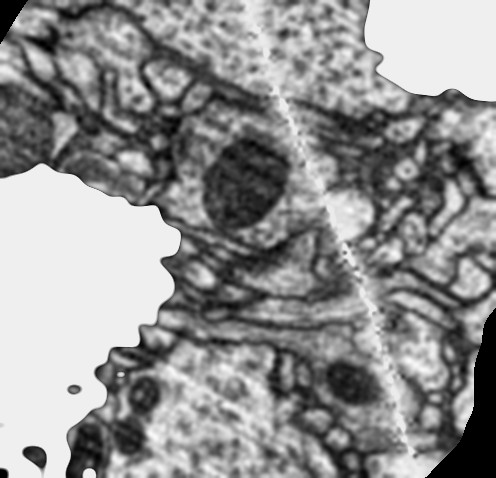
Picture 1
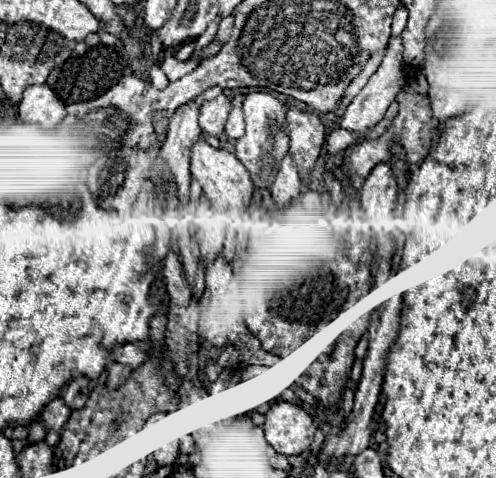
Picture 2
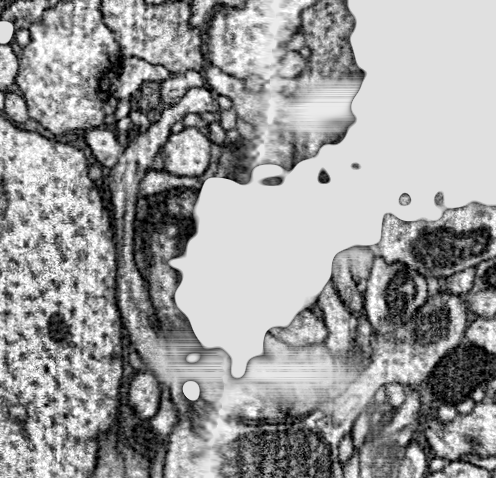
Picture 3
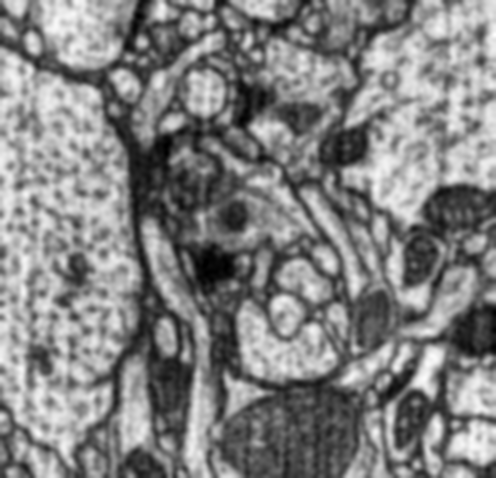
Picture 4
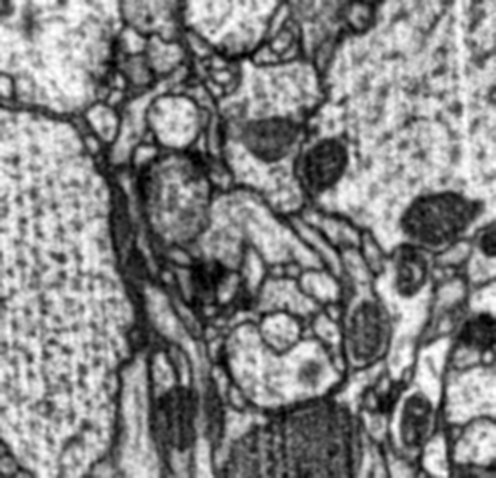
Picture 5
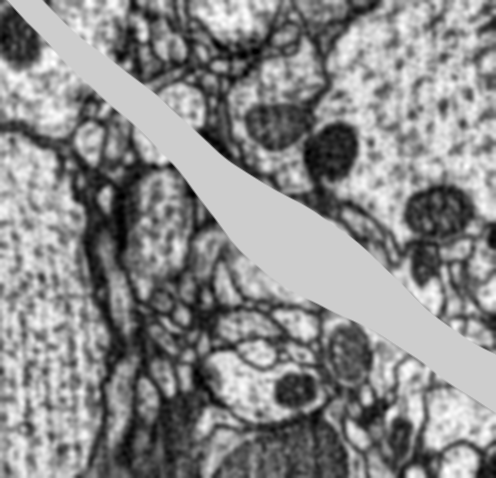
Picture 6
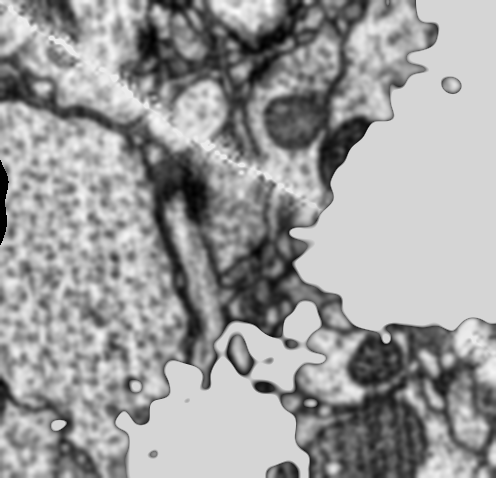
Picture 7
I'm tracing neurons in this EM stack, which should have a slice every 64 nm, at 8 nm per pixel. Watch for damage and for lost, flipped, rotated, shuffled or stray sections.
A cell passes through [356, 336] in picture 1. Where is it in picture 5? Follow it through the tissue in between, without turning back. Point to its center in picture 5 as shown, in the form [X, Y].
[281, 43]

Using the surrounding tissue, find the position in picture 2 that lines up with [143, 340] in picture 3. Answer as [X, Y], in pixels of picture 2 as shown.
[383, 239]

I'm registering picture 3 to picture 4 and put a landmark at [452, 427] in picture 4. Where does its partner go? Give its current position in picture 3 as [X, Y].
[429, 469]

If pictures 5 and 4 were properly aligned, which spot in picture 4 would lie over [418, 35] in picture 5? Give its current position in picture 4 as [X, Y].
[449, 28]

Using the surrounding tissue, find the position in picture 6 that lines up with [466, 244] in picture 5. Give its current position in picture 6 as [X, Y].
[473, 236]

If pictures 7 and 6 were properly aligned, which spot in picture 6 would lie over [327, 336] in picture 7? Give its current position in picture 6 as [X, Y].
[245, 366]

